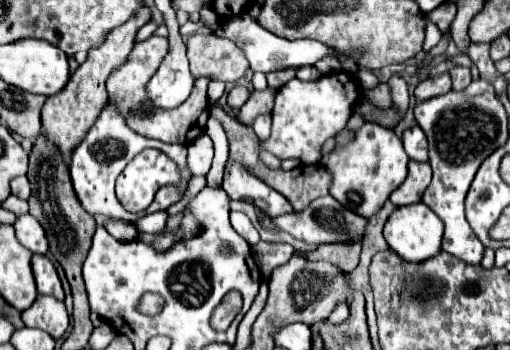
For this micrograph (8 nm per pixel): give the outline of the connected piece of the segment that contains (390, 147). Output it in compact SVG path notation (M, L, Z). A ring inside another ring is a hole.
M363 124L351 142L335 146L331 154L322 156L320 164L333 174L329 194L345 208L371 218L383 206L389 194L405 182L407 162L409 158L403 150L403 142L391 128L383 128L379 124Z

